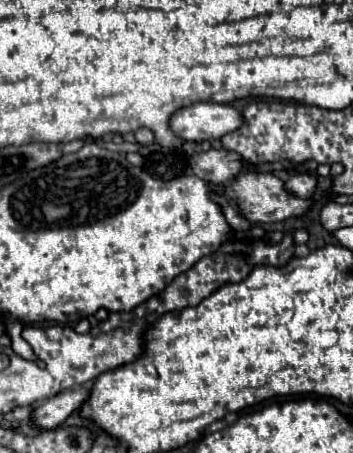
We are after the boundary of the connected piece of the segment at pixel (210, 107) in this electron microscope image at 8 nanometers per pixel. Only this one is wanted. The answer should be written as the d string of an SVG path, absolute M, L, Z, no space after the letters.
M197 102L181 108L171 118L173 132L189 142L219 140L243 124L243 114L231 104Z

